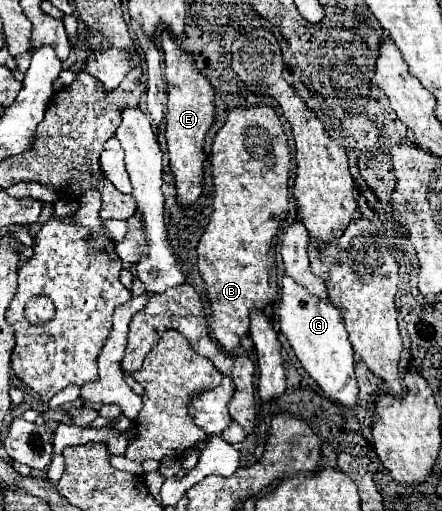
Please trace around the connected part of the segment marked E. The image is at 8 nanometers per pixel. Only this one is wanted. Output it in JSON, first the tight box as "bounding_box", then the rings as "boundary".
{"bounding_box":[161,32,215,208],"boundary":[[[161,32],[161,48],[165,61],[167,80],[167,112],[165,112],[165,140],[169,152],[169,168],[173,172],[173,182],[177,188],[177,204],[189,208],[203,192],[203,140],[213,126],[215,116],[215,88],[197,70],[193,54],[181,50],[181,46],[171,40],[169,32]]]}

